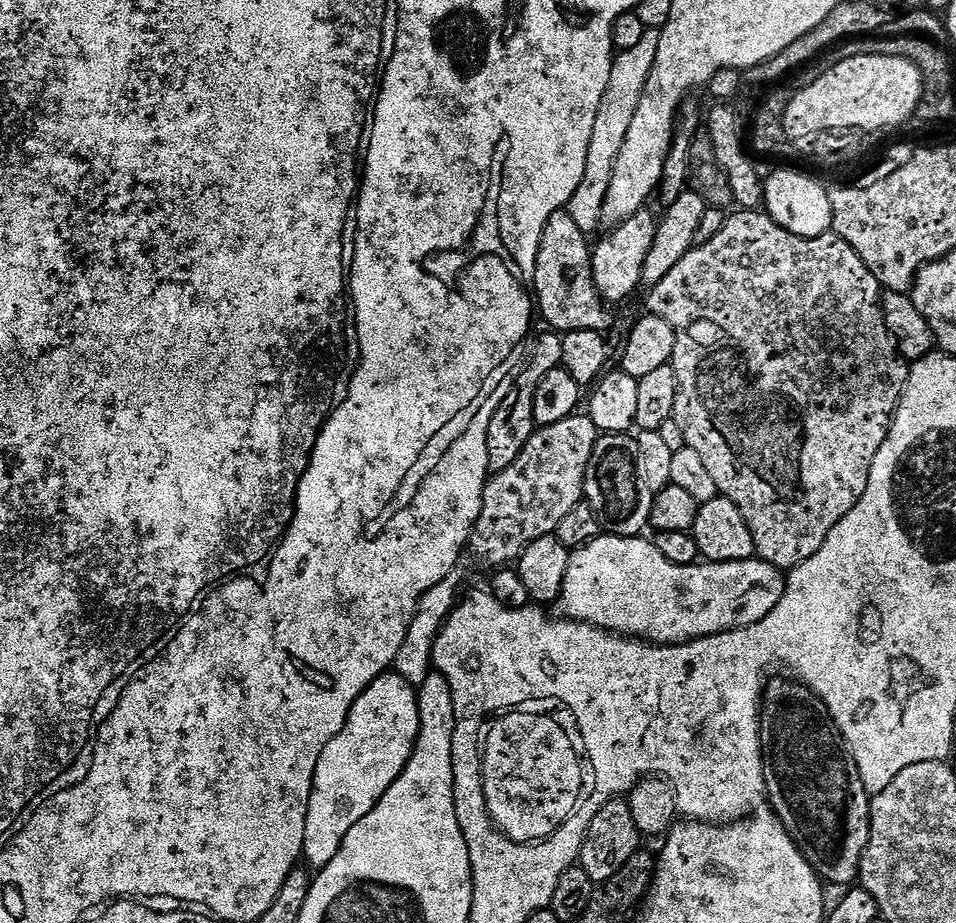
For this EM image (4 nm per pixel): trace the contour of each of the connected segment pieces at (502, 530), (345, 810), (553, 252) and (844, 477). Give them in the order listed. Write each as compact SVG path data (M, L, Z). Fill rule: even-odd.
M577 414L566 418L562 422L554 422L545 428L537 427L532 433L530 442L526 442L526 446L522 450L522 454L518 454L518 458L514 458L514 463L506 466L506 470L495 473L484 485L484 493L482 494L482 510L478 514L476 524L472 527L472 538L470 548L476 551L476 556L484 564L496 564L492 566L508 566L513 562L519 561L520 555L524 553L524 548L530 546L530 542L538 542L538 538L546 538L553 535L558 526L558 522L562 522L562 518L566 518L566 514L570 514L570 510L574 510L574 506L578 506L584 500L584 479L586 478L586 466L590 462L590 454L594 454L594 446L598 439L598 433L594 422L586 414Z
M392 670L385 672L383 676L370 682L368 689L354 702L342 730L338 730L338 734L334 734L334 738L326 742L326 750L322 750L318 766L314 770L314 786L306 814L303 859L309 869L325 868L332 861L346 834L350 834L353 826L362 822L362 818L366 818L370 810L374 810L382 794L390 790L392 781L398 779L410 762L420 729L416 694L417 689L410 682L406 682L406 678L396 675Z
M567 210L550 214L546 230L542 230L542 242L538 246L538 258L534 270L534 300L538 312L544 315L549 329L563 334L574 330L594 330L607 333L612 316L606 302L594 286L592 273L592 248L589 237L574 223Z
M736 210L727 217L722 230L700 247L694 246L648 293L647 311L665 320L678 335L674 354L670 361L676 371L676 383L680 392L676 396L674 418L682 426L684 443L702 458L706 471L716 483L717 493L725 496L746 518L750 534L754 538L756 556L781 570L791 570L806 562L826 542L830 530L862 498L866 482L870 478L872 459L878 454L882 442L886 442L892 425L892 417L900 404L900 396L908 381L908 368L890 334L886 330L884 315L880 309L882 289L880 283L866 270L866 262L854 254L854 250L835 232L822 234L817 240L807 240L790 235L778 226L763 210L745 212Z

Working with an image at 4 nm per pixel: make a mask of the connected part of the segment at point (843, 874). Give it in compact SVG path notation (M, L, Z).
M769 679L762 693L760 741L765 763L766 800L821 881L852 886L859 881L862 854L866 854L870 842L870 789L862 782L828 707L809 688L795 679L787 679Z

